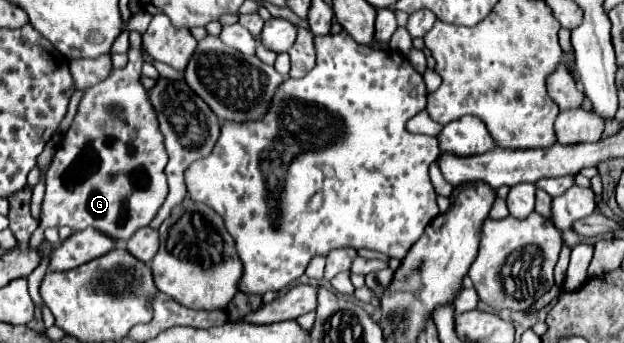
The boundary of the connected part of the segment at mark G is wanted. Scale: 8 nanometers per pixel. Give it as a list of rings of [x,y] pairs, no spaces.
[[[130,33],[130,43],[132,43],[132,47],[130,47],[130,51],[128,51],[128,59],[130,59],[128,65],[126,65],[124,69],[112,69],[112,73],[110,73],[102,83],[98,83],[98,85],[86,89],[86,93],[84,93],[84,97],[82,97],[82,101],[80,101],[80,105],[78,105],[78,113],[76,113],[76,117],[74,117],[74,121],[72,121],[72,127],[70,127],[68,133],[64,135],[64,139],[62,139],[58,151],[54,153],[52,163],[48,165],[48,171],[46,171],[46,193],[44,193],[44,201],[42,201],[42,223],[40,223],[44,229],[68,225],[72,231],[82,231],[82,229],[92,227],[92,229],[96,229],[96,231],[108,235],[110,239],[114,239],[114,241],[118,241],[118,243],[126,243],[138,227],[144,227],[144,225],[148,225],[148,223],[154,219],[154,215],[158,213],[158,209],[162,207],[162,203],[164,203],[164,199],[166,199],[166,195],[168,195],[168,183],[166,183],[166,175],[164,175],[164,167],[166,167],[166,163],[168,163],[168,155],[166,155],[166,149],[164,149],[164,137],[162,137],[160,127],[158,127],[156,109],[152,107],[150,95],[148,95],[148,91],[144,89],[144,85],[142,85],[142,81],[140,81],[140,79],[142,79],[140,69],[142,69],[142,63],[144,63],[144,61],[140,59],[142,35],[140,35],[140,33]]]

